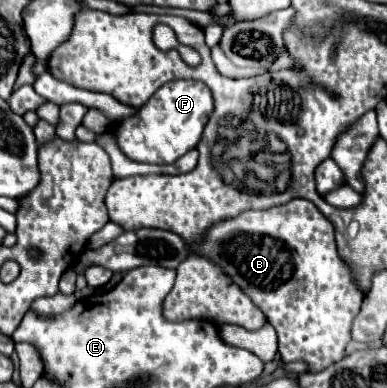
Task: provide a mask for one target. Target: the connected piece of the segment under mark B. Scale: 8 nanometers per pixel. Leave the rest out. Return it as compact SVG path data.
M292 200L292 202L286 202L282 206L274 206L274 208L268 208L268 210L248 210L248 212L242 212L240 216L236 216L234 220L226 220L226 222L218 222L218 226L214 224L204 240L200 242L198 246L200 254L206 256L208 260L216 262L228 276L234 284L238 284L242 288L242 292L246 292L246 296L250 296L250 300L268 316L268 322L276 328L278 332L278 352L282 356L284 362L296 362L296 360L304 360L310 364L310 372L318 372L318 370L324 370L328 368L330 364L336 364L344 358L344 350L346 350L346 344L350 342L350 328L352 328L352 320L356 318L356 314L360 312L360 304L362 304L362 294L358 292L358 288L354 286L354 280L352 280L352 274L350 274L350 268L346 268L346 264L342 264L342 258L338 256L336 252L336 244L334 244L334 226L326 220L326 216L322 216L322 212L318 212L318 208L314 208L314 204L310 204L310 200Z

